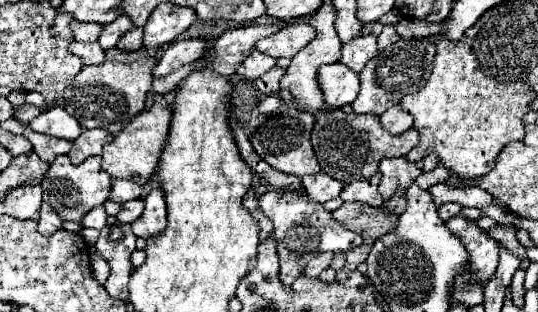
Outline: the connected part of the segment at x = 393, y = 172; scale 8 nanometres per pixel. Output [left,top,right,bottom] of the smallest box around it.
[379,156,439,200]

